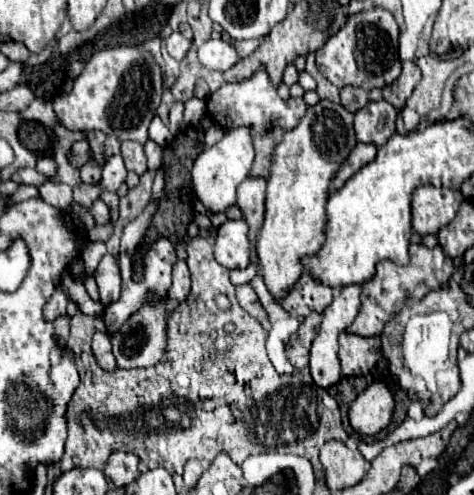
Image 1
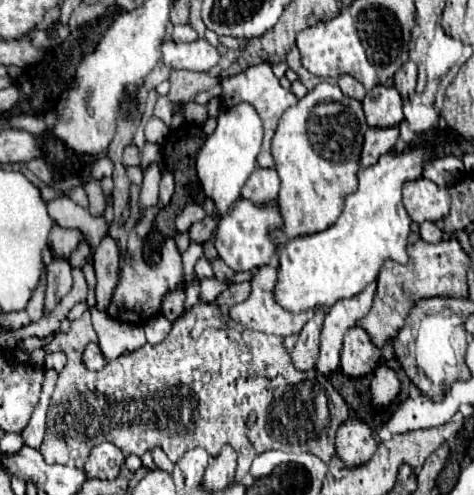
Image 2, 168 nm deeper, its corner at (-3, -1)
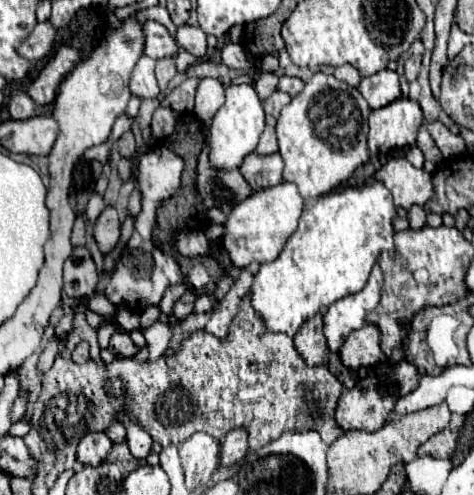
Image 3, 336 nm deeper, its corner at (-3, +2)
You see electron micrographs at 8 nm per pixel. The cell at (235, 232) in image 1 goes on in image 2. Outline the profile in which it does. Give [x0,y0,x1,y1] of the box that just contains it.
[215,198,283,272]

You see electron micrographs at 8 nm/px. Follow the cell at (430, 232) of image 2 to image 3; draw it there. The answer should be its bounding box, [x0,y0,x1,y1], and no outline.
[409,205,427,229]

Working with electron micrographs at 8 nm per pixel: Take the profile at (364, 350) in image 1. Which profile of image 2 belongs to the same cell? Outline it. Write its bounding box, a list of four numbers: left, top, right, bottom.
[341,326,383,378]

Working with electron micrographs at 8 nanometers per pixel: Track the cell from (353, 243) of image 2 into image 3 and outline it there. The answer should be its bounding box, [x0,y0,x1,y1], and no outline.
[251,179,397,337]

